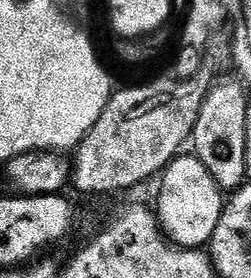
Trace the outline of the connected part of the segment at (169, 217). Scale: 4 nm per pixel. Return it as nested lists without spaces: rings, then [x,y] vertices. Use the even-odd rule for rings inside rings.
[[[181,154],[159,176],[160,196],[156,199],[155,214],[165,236],[181,249],[200,249],[219,232],[226,214],[226,197],[210,171],[195,154]]]

